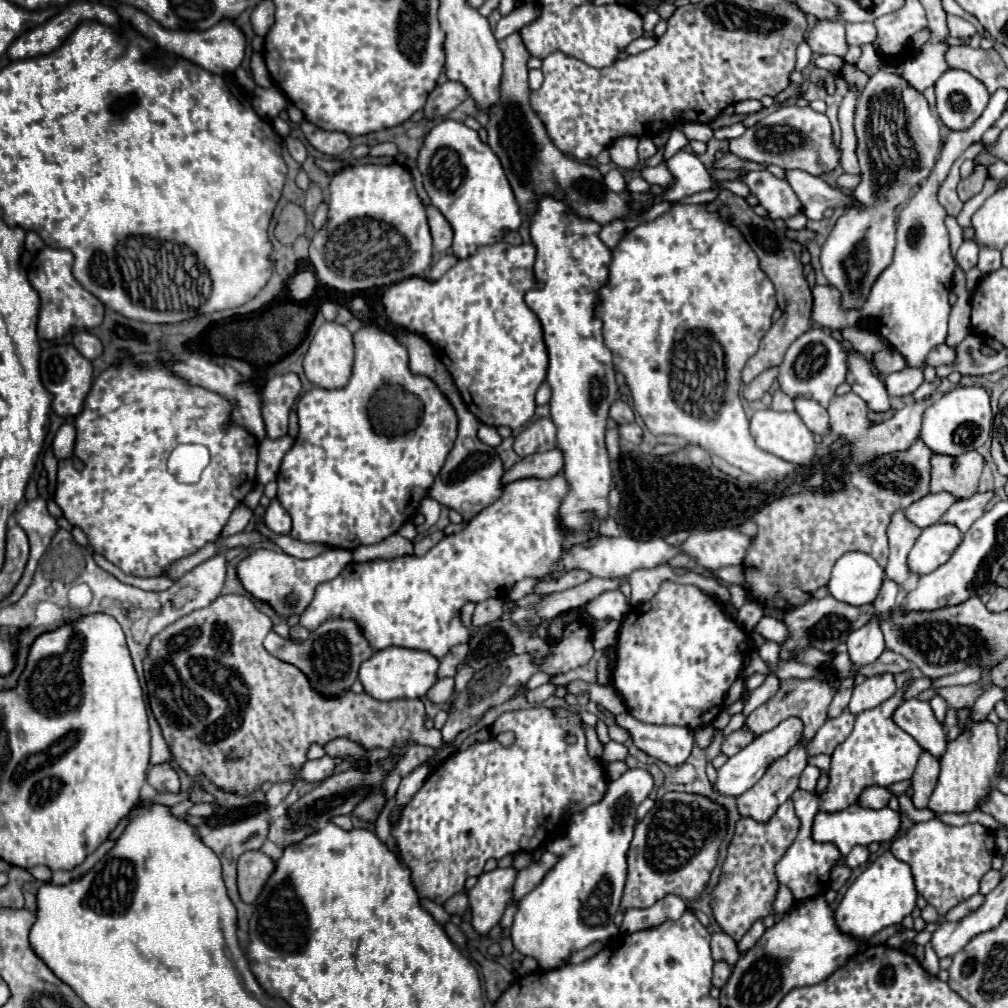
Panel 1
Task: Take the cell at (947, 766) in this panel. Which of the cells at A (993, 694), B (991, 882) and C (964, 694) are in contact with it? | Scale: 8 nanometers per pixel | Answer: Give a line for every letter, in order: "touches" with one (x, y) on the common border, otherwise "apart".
A: touches (976, 719)
B: apart
C: touches (963, 707)

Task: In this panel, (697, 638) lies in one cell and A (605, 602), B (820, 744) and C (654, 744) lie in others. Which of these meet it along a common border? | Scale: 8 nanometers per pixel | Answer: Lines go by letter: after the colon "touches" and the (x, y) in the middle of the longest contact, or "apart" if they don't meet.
A: touches (626, 614)
B: apart
C: touches (656, 723)

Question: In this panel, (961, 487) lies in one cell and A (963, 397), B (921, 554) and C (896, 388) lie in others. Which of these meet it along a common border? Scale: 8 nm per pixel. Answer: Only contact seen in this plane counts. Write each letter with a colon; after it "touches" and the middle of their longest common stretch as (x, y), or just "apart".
A: touches (956, 455)
B: apart
C: apart

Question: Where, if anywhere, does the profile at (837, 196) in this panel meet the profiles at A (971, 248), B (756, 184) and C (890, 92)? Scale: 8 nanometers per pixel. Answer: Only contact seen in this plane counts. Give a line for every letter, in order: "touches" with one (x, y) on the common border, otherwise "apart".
A: apart
B: touches (795, 193)
C: touches (857, 201)

